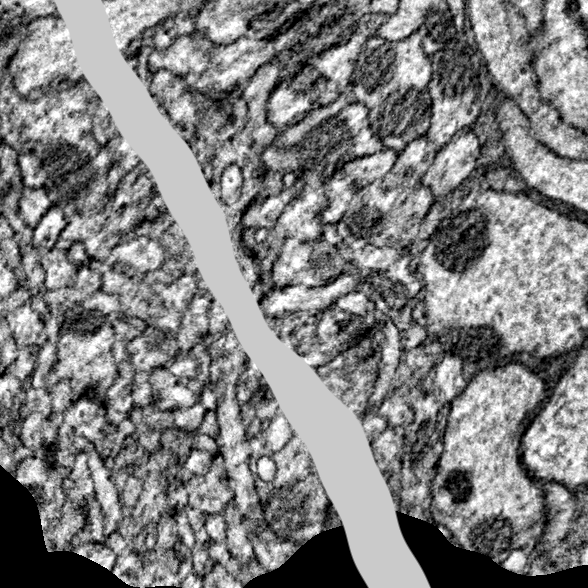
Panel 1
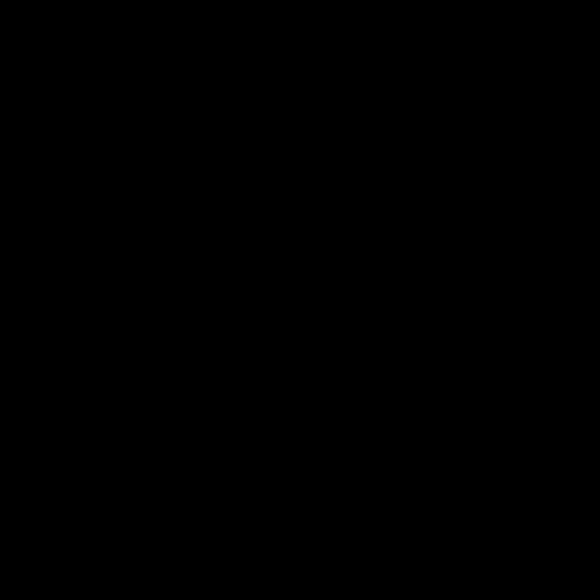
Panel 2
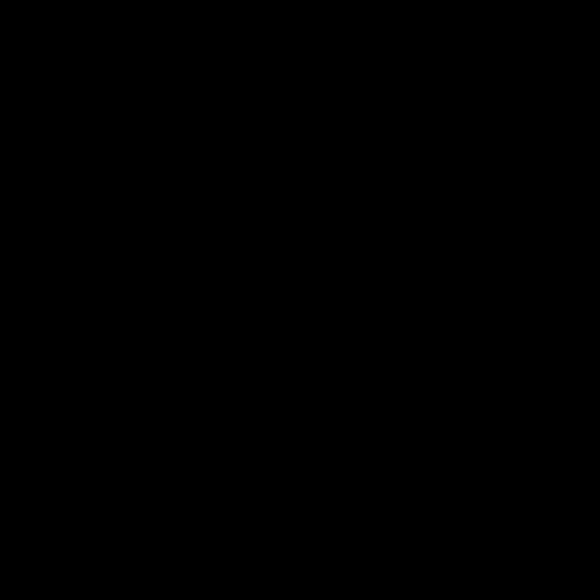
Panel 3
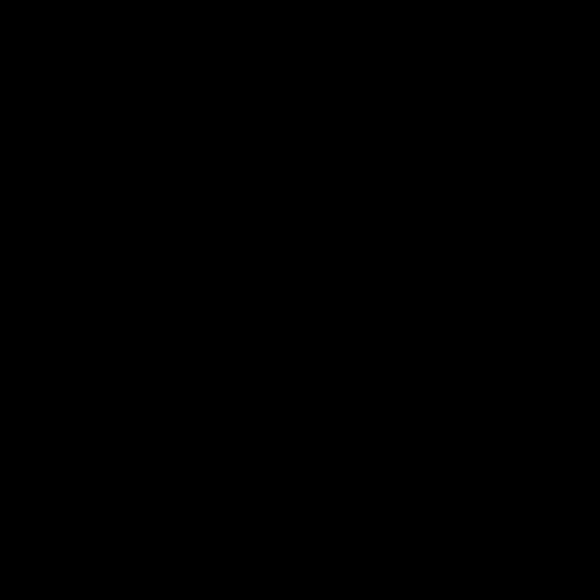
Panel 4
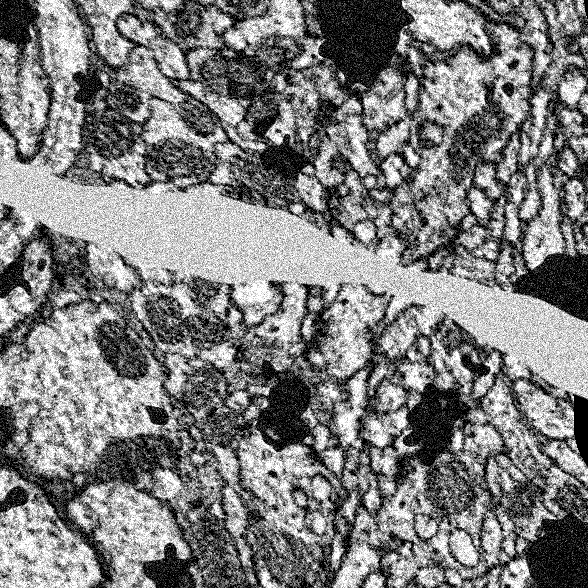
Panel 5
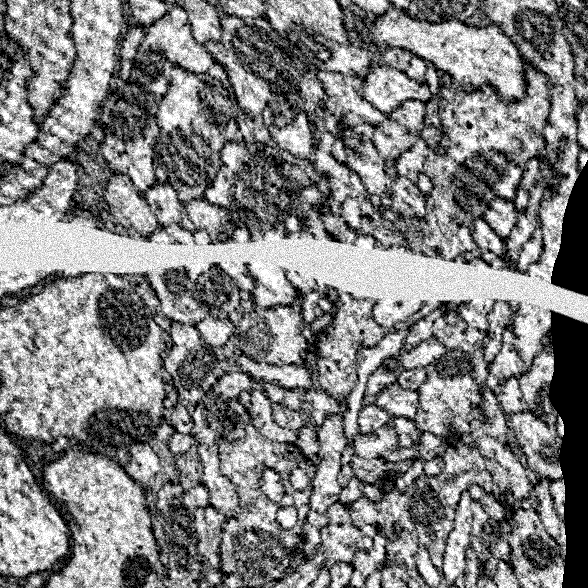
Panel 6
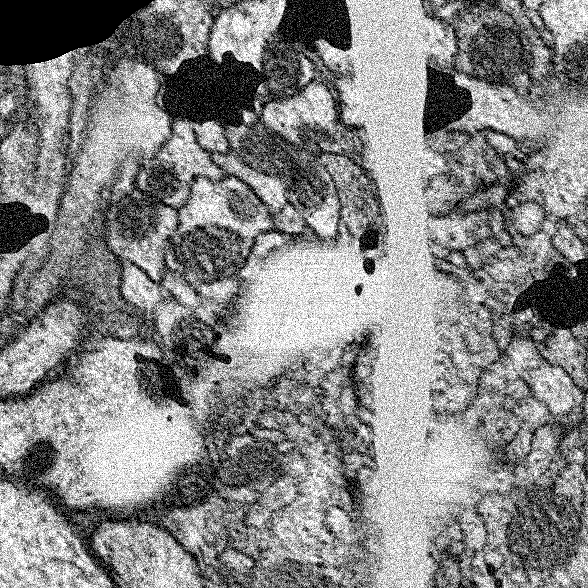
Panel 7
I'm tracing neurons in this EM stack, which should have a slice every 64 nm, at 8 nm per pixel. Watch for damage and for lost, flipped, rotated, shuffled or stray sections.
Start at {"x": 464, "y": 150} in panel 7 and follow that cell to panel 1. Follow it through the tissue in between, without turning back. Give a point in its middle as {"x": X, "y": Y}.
{"x": 170, "y": 92}

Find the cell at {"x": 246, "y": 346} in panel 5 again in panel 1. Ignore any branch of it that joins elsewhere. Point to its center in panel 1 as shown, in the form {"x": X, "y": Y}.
{"x": 315, "y": 265}

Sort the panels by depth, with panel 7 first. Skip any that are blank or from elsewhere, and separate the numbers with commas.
7, 5, 6, 1

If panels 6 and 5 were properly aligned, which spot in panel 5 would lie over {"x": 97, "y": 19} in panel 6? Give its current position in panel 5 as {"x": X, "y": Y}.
{"x": 65, "y": 49}

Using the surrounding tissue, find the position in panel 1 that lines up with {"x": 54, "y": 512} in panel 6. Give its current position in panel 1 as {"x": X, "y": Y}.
{"x": 535, "y": 421}

